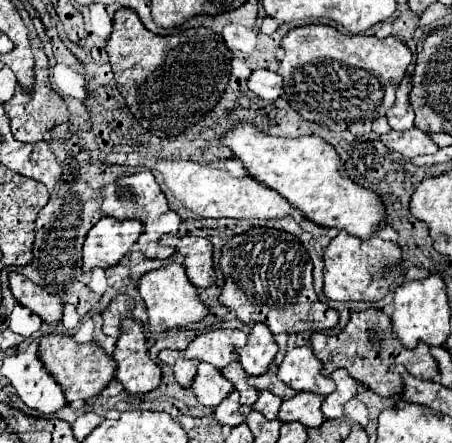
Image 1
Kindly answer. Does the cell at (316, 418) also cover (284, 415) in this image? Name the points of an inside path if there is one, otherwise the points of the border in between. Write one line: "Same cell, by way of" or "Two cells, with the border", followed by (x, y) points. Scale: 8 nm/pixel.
Same cell, by way of (296, 414)

